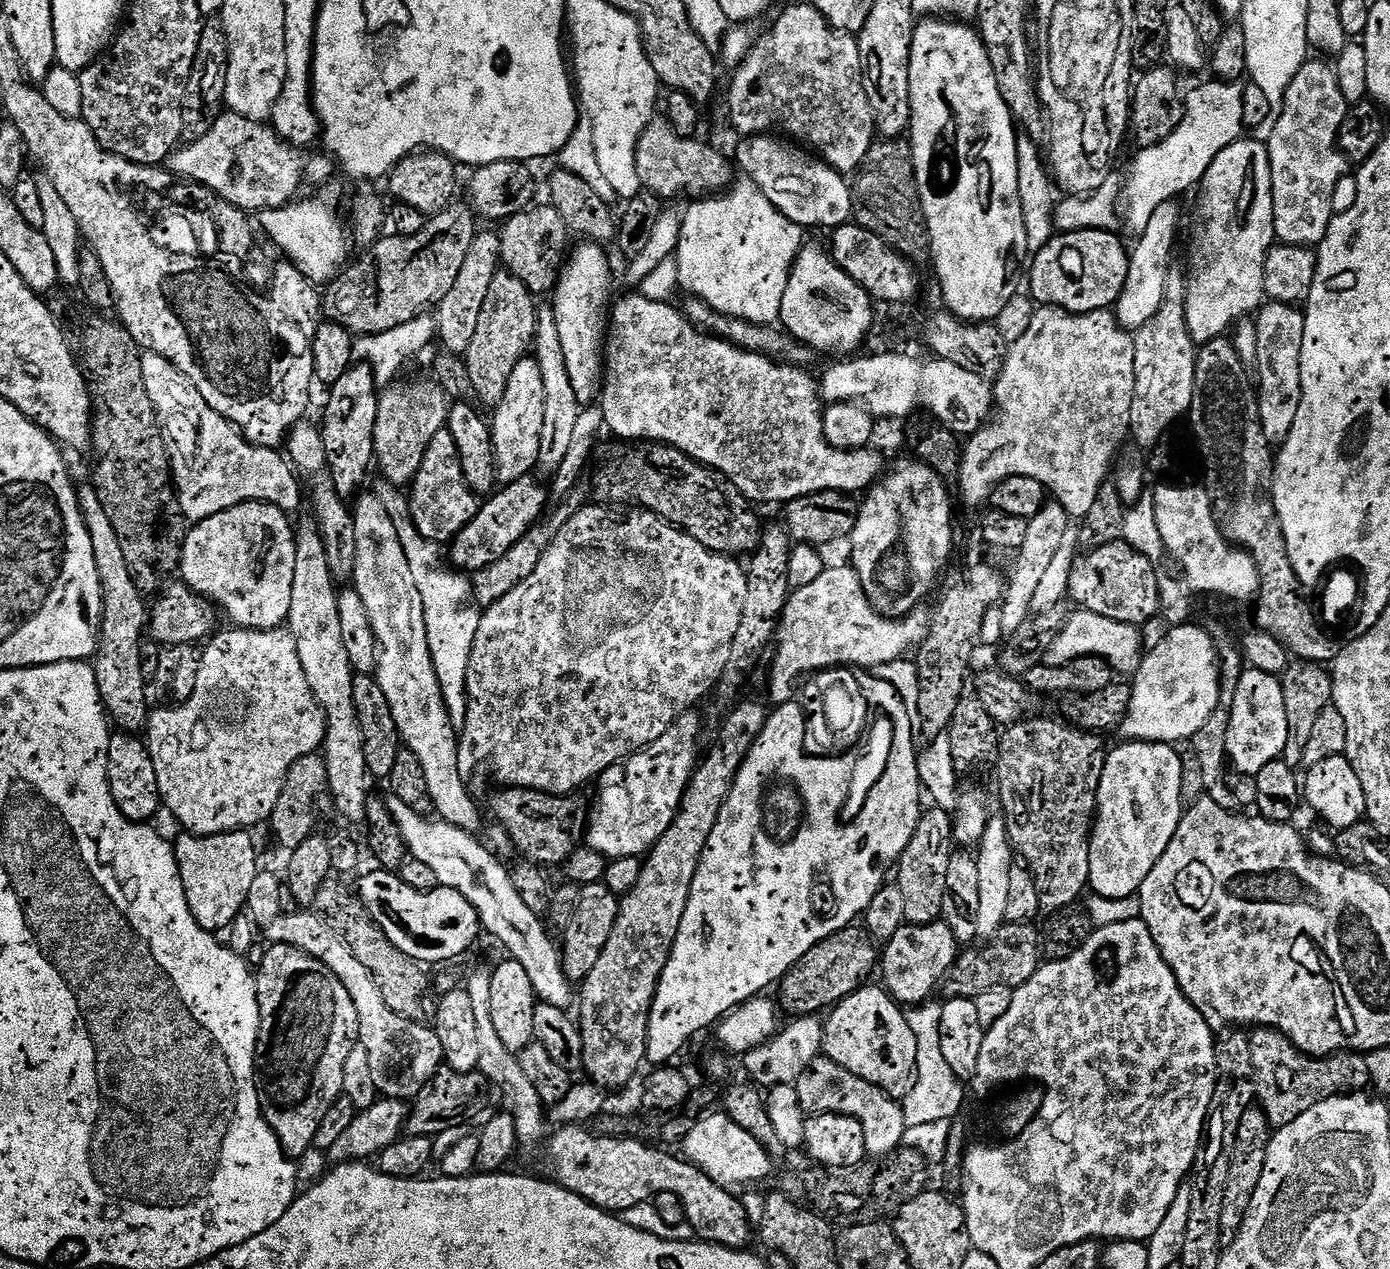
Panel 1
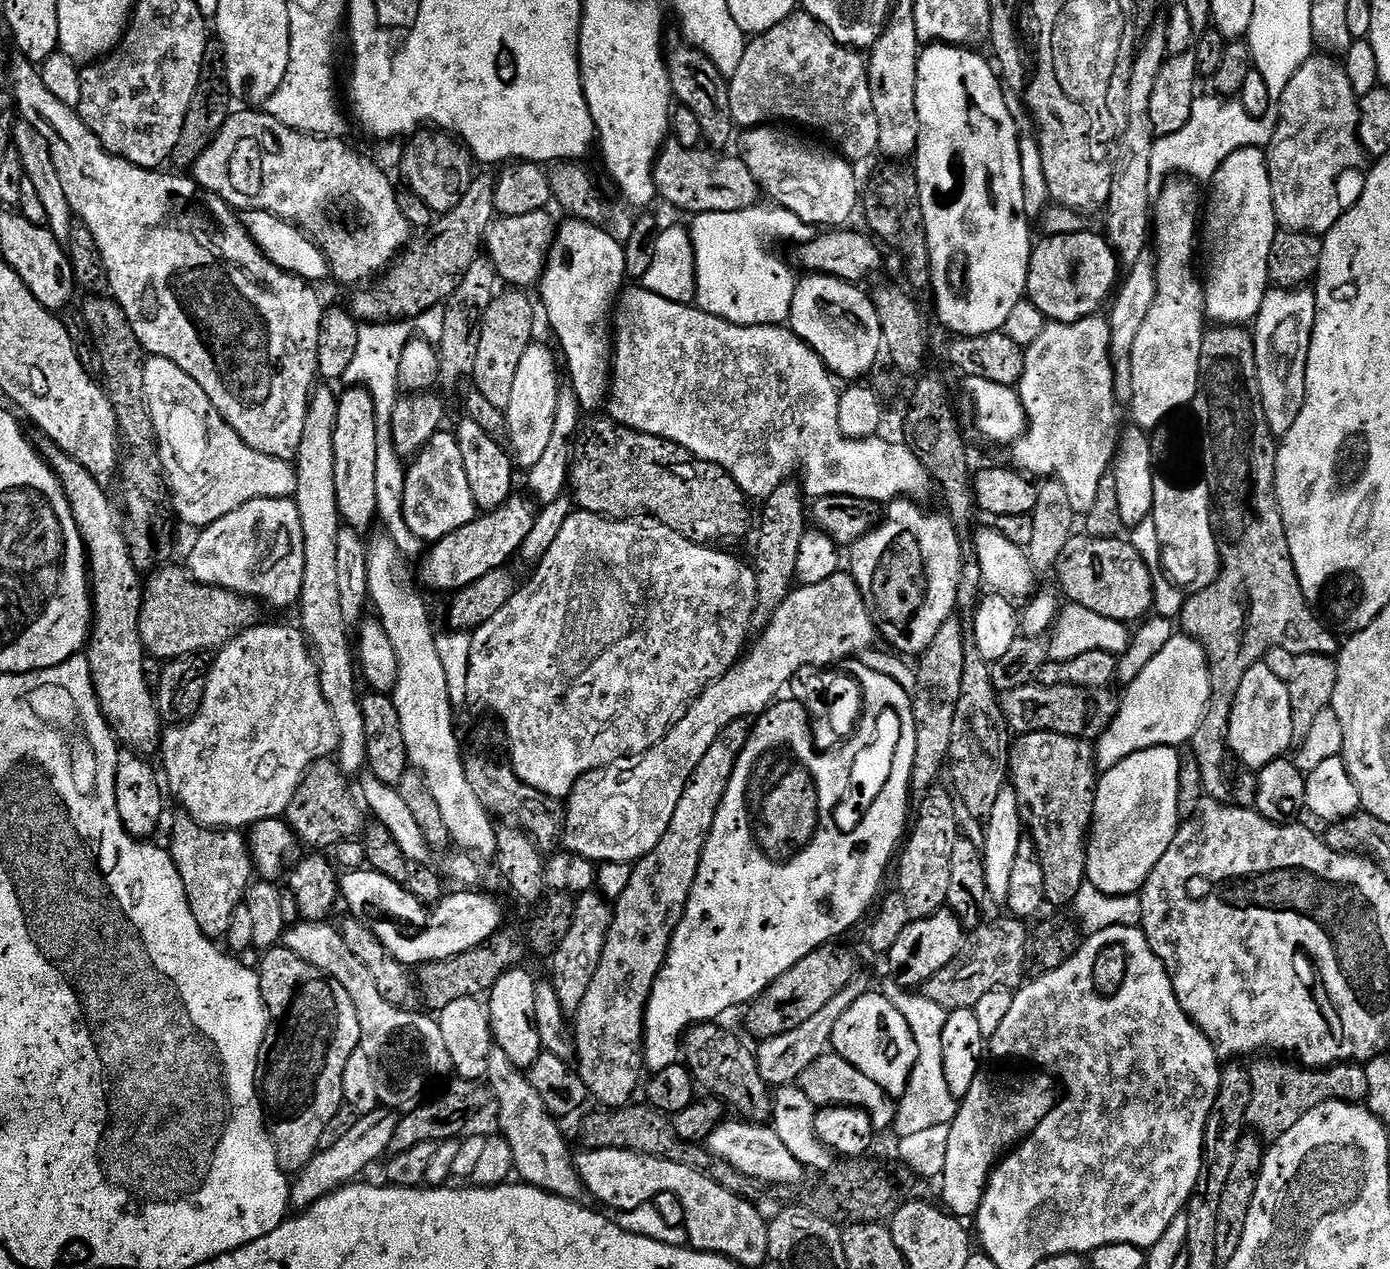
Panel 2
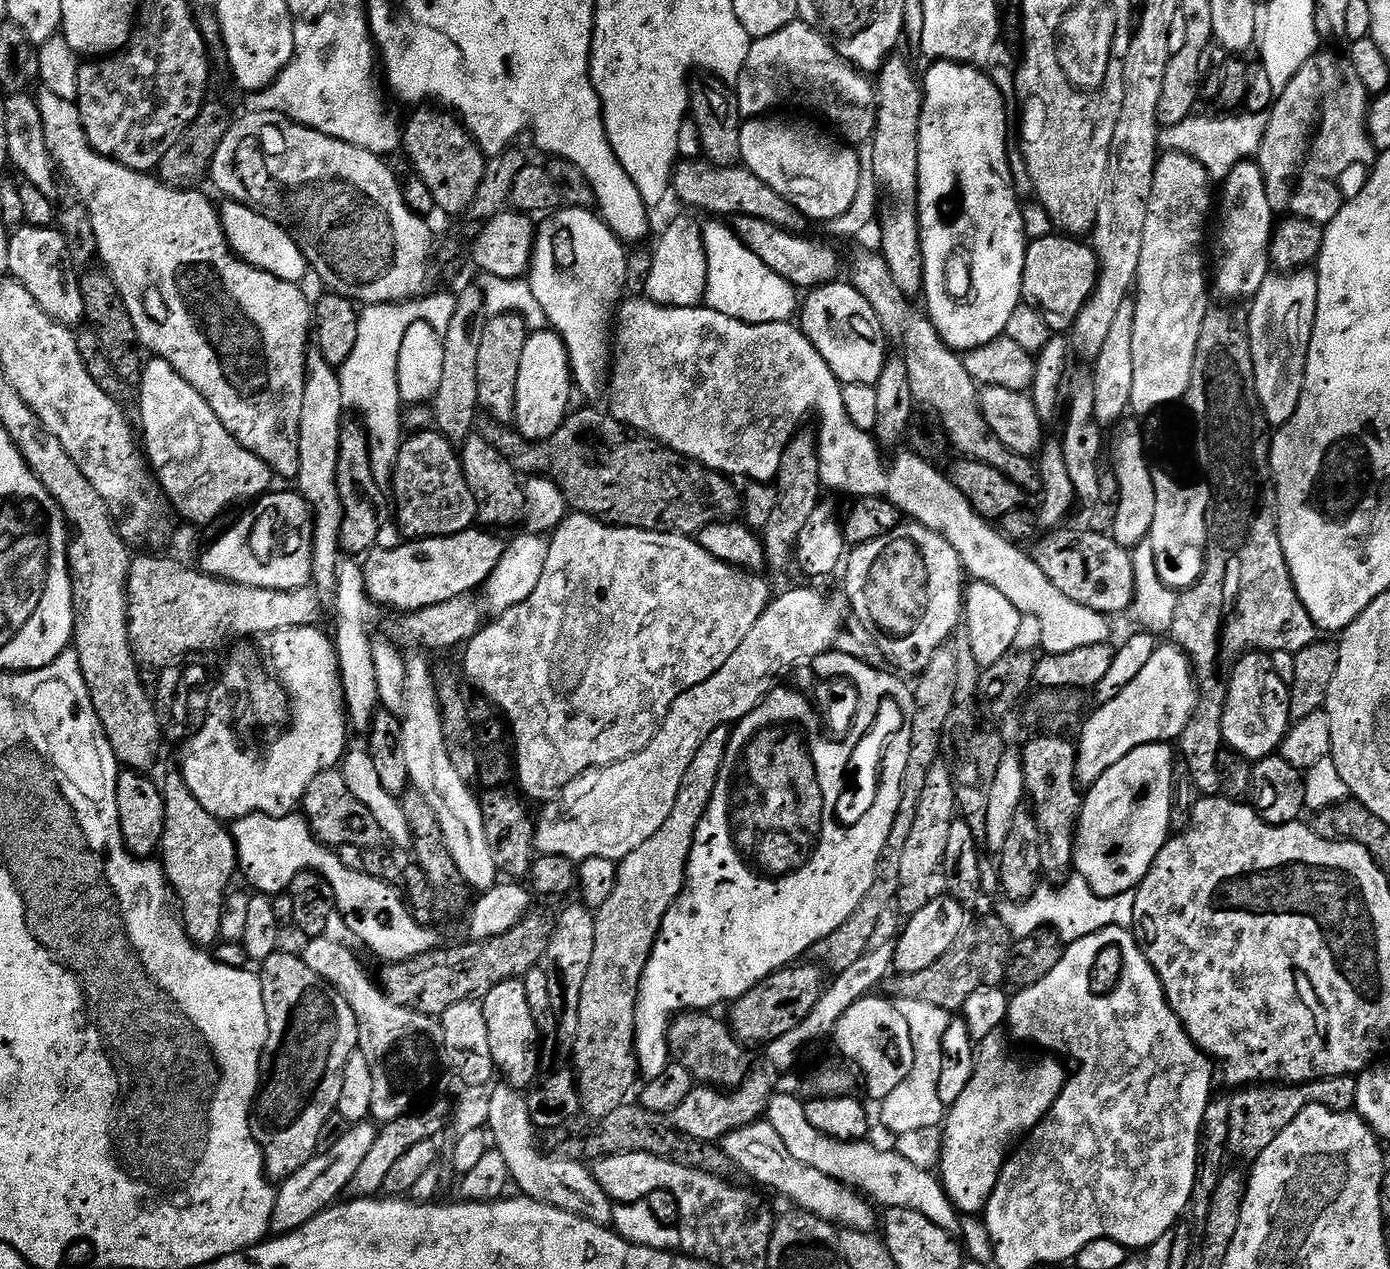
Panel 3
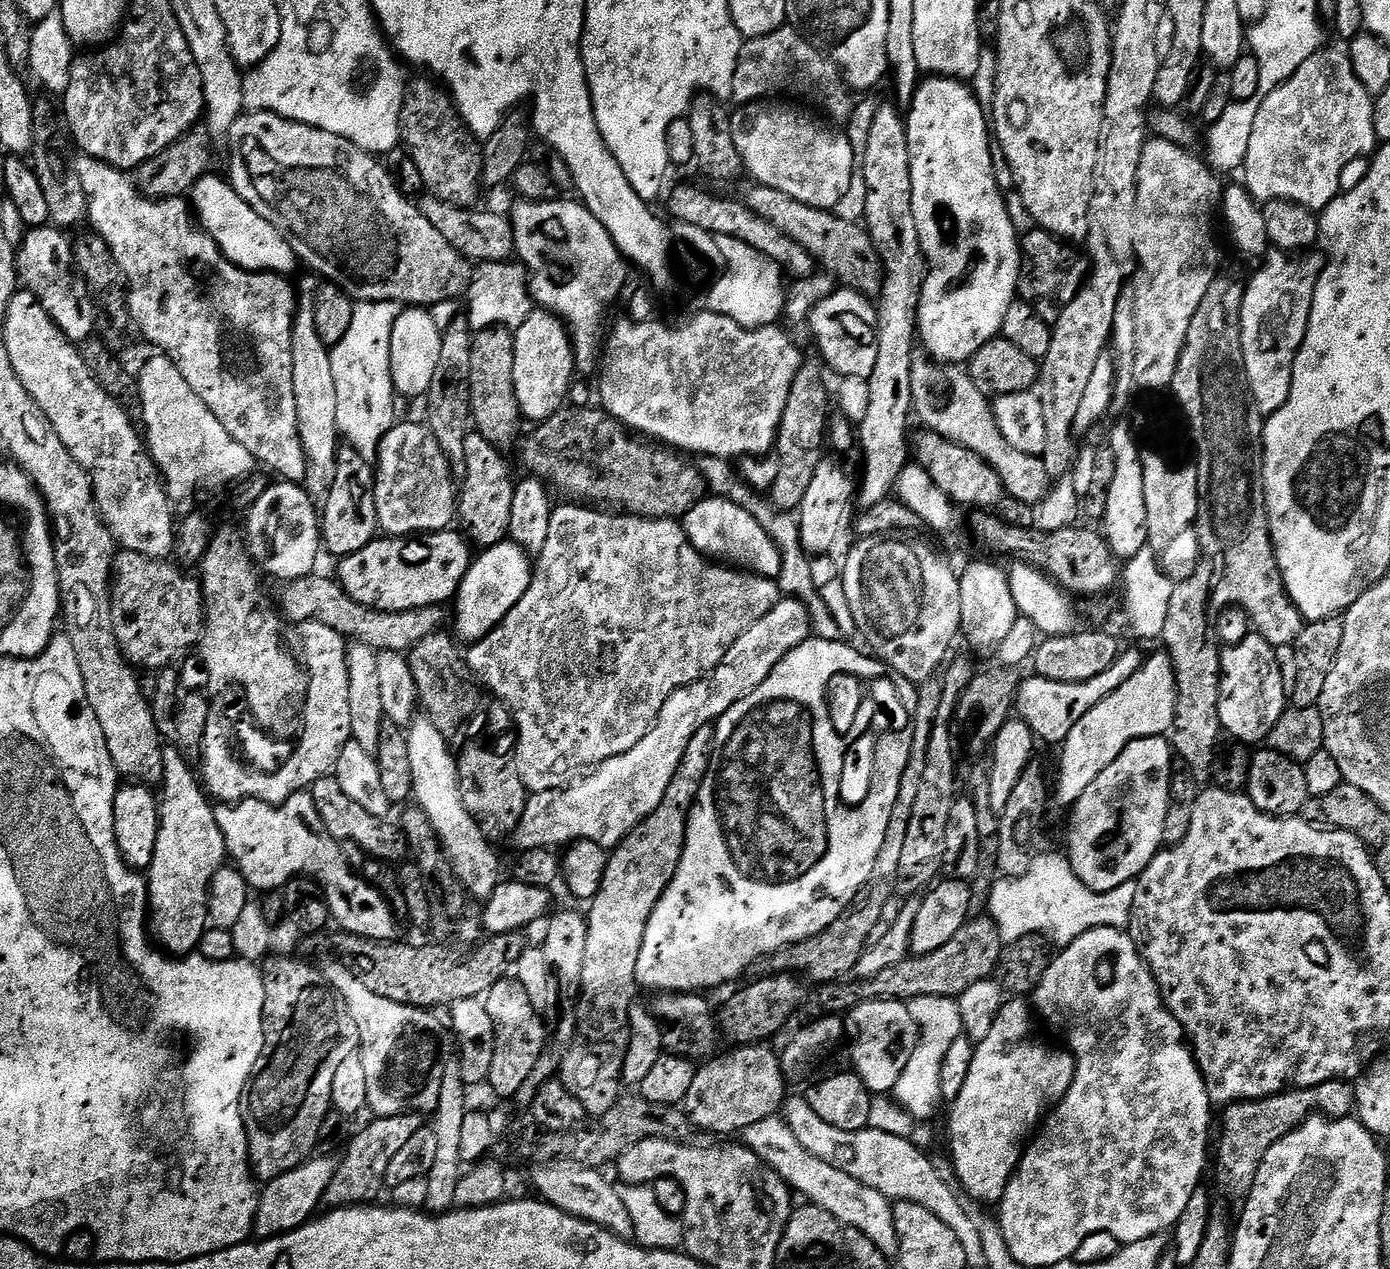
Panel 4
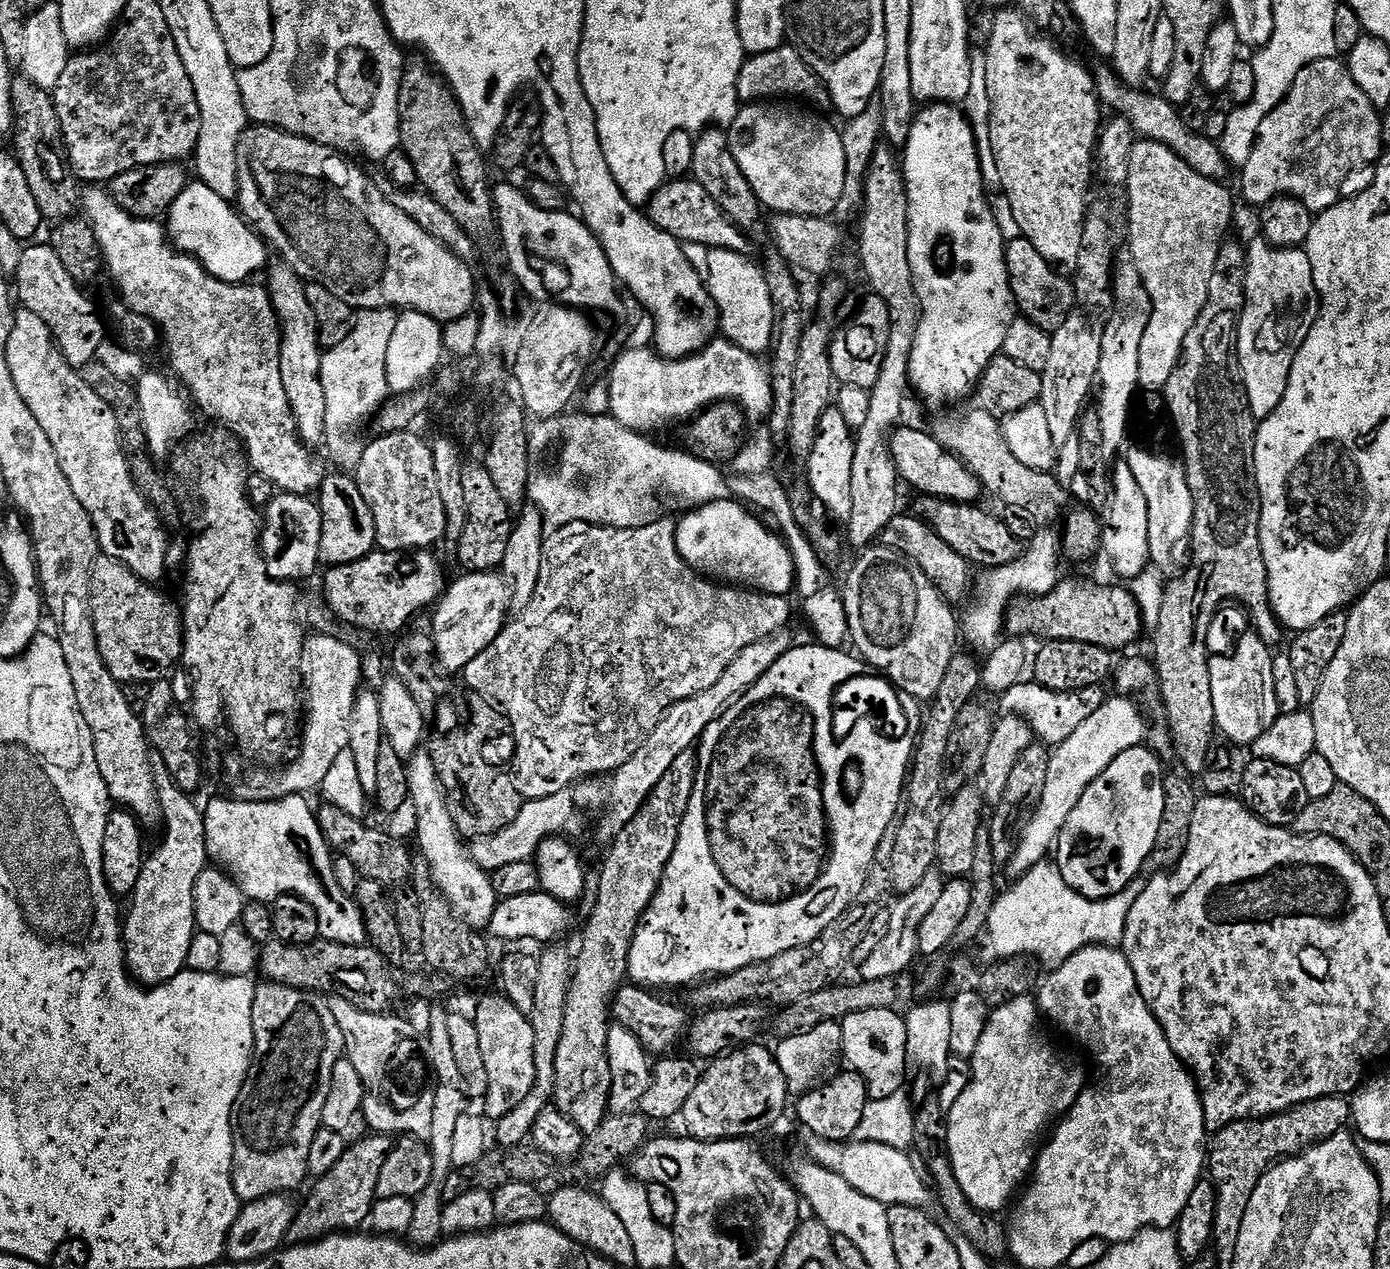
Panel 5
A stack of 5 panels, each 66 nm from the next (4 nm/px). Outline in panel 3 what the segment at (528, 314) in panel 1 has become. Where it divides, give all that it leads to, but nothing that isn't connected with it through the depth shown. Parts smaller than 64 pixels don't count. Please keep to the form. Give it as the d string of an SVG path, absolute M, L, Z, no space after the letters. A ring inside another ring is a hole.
M518 313L491 315L481 327L476 374L479 407L489 410L493 421L509 423L515 417L518 366L521 365L522 348L530 332Z

